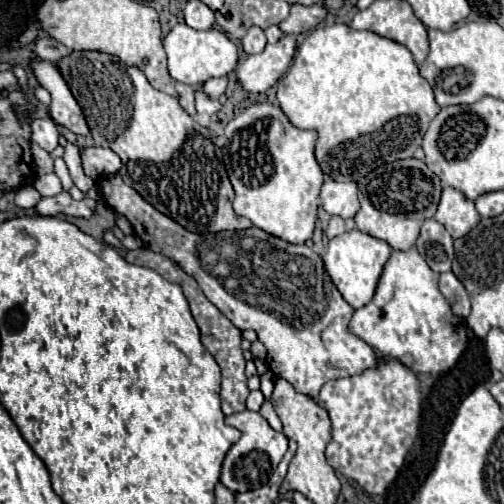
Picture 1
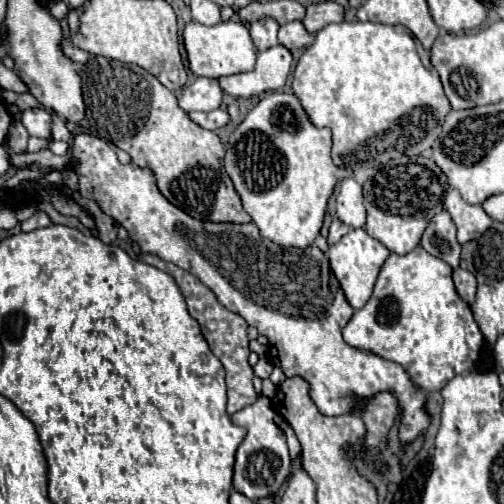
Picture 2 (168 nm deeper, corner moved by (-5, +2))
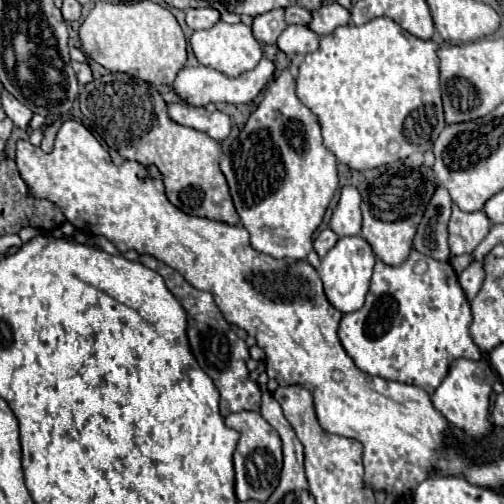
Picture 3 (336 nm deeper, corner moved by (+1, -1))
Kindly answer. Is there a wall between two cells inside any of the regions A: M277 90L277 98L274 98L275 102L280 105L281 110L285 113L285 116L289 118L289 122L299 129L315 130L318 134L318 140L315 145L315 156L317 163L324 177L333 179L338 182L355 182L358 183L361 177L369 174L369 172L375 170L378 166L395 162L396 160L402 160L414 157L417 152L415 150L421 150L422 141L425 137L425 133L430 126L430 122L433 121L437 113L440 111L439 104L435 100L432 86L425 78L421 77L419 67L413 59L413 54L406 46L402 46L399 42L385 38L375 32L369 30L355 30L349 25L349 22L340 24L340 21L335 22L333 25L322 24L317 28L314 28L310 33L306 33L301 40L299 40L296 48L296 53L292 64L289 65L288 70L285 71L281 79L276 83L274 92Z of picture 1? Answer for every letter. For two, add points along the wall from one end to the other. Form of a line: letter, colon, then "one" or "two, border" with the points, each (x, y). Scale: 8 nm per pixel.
A: one

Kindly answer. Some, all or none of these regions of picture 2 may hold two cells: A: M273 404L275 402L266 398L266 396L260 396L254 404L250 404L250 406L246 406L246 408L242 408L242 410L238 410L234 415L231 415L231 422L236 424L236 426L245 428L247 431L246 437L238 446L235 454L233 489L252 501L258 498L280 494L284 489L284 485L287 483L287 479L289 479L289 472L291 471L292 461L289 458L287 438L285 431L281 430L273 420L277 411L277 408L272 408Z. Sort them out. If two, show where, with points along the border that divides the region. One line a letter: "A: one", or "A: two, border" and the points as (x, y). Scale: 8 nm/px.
A: one

